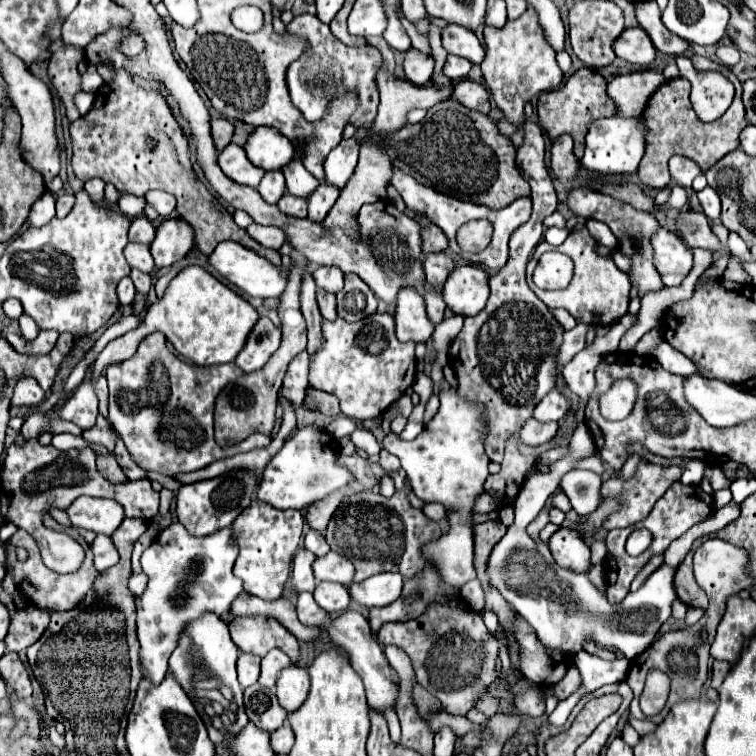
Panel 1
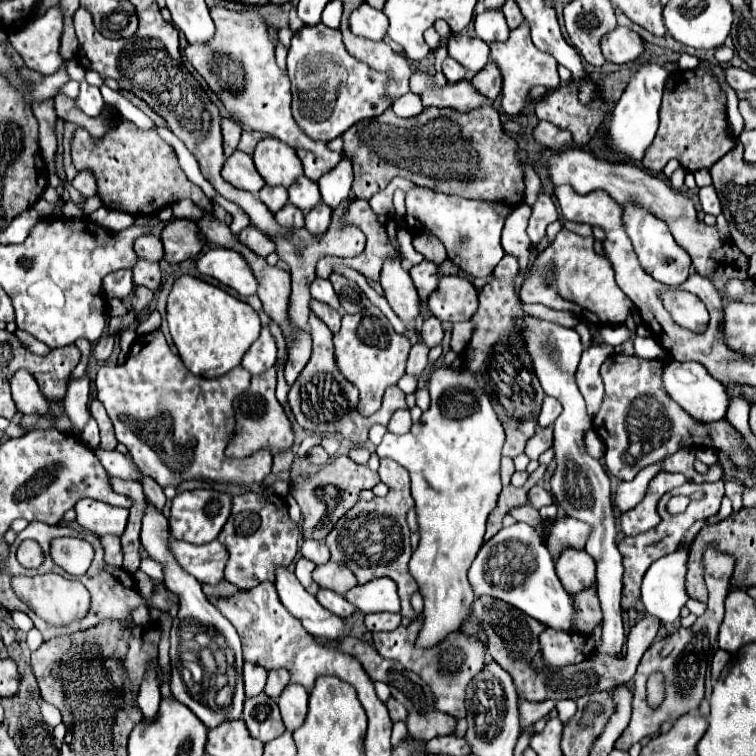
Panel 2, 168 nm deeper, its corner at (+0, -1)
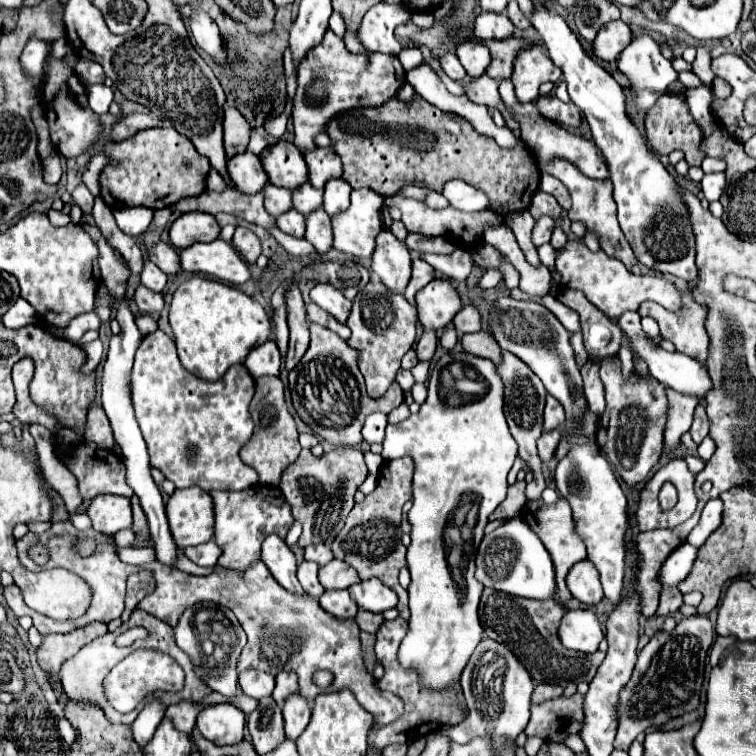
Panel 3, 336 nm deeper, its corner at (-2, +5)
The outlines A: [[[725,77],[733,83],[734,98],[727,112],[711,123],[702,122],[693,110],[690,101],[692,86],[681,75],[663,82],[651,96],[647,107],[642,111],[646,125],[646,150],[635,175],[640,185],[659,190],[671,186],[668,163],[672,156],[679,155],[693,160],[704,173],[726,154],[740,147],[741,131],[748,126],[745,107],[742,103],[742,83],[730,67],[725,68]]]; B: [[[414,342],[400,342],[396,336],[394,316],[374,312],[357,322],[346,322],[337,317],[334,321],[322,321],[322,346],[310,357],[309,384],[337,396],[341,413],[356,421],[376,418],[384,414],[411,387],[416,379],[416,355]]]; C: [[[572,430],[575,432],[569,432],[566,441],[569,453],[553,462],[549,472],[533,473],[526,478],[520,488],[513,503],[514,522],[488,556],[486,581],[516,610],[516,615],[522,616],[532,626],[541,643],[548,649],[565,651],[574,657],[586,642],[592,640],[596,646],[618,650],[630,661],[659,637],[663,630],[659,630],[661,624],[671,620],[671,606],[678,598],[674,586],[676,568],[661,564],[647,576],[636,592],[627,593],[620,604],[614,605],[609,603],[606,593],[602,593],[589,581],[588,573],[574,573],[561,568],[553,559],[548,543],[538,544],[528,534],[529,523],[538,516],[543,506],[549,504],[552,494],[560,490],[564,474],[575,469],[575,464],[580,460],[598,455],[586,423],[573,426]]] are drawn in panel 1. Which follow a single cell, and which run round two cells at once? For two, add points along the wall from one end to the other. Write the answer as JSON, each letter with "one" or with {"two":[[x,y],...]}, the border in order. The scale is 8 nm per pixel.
{"A":"one","B":"one","C":"one"}

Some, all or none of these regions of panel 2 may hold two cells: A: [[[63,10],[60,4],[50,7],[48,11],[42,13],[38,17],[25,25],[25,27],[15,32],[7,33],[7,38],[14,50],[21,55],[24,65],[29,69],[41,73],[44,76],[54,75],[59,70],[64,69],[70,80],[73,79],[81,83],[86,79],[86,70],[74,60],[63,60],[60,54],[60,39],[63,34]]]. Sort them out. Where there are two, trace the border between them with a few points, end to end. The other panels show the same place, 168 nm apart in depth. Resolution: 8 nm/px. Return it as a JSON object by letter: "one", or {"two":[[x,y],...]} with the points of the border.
{"A":"one"}

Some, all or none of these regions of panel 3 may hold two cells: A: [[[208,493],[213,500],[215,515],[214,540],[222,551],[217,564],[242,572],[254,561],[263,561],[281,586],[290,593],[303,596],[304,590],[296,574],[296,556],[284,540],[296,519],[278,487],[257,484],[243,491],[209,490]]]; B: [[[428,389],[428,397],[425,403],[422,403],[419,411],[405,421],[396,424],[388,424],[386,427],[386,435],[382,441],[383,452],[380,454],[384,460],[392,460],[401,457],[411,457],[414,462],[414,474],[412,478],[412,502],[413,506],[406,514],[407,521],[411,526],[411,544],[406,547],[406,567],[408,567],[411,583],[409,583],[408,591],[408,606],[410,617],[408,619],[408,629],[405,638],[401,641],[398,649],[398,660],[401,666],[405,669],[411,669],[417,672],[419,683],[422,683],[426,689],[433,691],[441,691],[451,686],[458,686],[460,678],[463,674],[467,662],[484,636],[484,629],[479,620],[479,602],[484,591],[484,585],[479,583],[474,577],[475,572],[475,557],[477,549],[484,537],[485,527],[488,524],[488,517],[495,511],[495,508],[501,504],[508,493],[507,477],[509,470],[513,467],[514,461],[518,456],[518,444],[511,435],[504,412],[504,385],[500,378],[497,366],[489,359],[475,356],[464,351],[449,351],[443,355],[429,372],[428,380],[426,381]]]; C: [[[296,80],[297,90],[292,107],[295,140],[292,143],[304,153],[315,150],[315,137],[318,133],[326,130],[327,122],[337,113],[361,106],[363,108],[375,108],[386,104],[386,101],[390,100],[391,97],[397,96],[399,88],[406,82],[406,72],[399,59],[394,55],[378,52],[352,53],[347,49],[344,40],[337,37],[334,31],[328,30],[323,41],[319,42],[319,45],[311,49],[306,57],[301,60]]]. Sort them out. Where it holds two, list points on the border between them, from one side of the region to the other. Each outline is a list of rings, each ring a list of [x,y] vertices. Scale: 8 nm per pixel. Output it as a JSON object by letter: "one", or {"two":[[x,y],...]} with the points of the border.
{"A":{"two":[[283,539],[274,532],[269,534],[260,546],[260,560]]},"B":"one","C":"one"}

